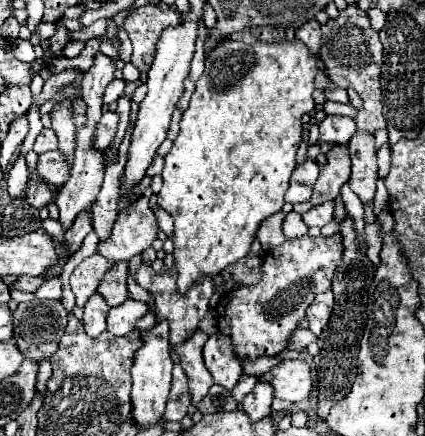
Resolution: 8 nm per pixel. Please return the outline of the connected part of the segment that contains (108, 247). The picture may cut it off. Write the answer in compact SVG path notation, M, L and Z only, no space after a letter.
M141 196L125 216L119 216L109 240L99 244L99 252L109 260L131 260L147 250L157 238L157 216L147 196Z

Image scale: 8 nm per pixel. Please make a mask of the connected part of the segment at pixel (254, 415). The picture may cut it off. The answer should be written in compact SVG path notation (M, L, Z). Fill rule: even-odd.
M257 380L255 388L245 396L243 410L251 420L261 420L271 414L271 400L273 400L273 386L265 380Z

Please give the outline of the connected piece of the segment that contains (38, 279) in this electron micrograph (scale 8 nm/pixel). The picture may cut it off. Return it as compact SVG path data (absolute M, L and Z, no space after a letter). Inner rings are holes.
M19 276L15 286L11 286L11 288L25 290L25 292L37 292L37 288L41 288L45 282L47 282L47 278L43 278L43 276Z

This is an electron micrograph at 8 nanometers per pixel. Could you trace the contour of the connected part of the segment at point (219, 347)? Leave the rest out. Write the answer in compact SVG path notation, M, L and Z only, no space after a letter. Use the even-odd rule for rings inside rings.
M225 334L209 336L209 340L205 342L205 348L203 348L203 360L205 360L207 370L213 376L213 382L223 388L233 390L233 386L237 384L243 370L241 370L239 358L233 352L233 344L231 344L229 336L225 336Z

